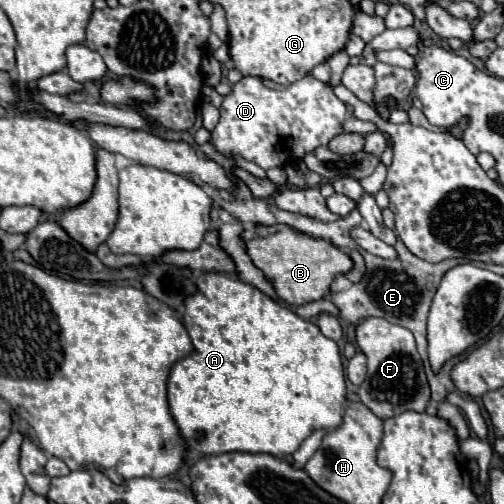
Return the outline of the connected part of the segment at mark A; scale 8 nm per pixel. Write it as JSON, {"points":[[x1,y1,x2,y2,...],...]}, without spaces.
{"points":[[204,272,198,276,196,284,198,284,198,292,194,292,194,296,190,296,190,300,186,300,186,304,184,304,184,308,186,308,184,326,192,338,194,350,186,358,182,358,180,362,174,364,170,378,168,378,170,412,172,412,172,418,174,418,180,434,186,438,188,448,194,452,202,452,204,456,224,454,224,452,266,452,266,454,274,454,274,456,286,456,286,454,292,454,302,444,302,440,312,434,312,430,338,428,342,422,340,412,342,412,342,402,346,396,346,384,344,384,342,360,340,360,336,342,322,336,322,332,318,330,316,324,296,316,292,310,274,302,270,296,262,294,252,284,246,284,234,276,220,274,220,272]]}

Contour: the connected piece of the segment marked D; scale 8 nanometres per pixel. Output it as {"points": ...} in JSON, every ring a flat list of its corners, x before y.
{"points":[[310,74,304,76,302,80,290,84,284,90,266,88,260,78,244,76,240,82,232,84,232,92,228,96,224,96,224,102,220,108,220,122,212,130,212,144,224,156,240,154,242,158,268,170,268,168,284,166,288,162,288,154,292,154,294,158,302,158,304,154,312,152,314,148,326,146,334,136,338,136,342,132,344,118,346,118,344,102,340,102,332,94,330,86,326,86,324,82,316,80]]}

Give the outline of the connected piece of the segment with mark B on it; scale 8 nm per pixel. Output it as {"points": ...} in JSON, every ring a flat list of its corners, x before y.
{"points":[[288,224,254,226,242,234,252,262,274,282,276,294,290,306,302,306,322,300,330,294,330,284,336,276,348,274,354,268,352,258,334,246,330,240,314,238,290,228]]}

